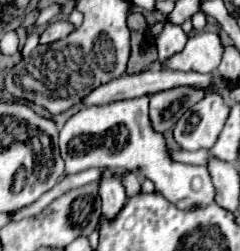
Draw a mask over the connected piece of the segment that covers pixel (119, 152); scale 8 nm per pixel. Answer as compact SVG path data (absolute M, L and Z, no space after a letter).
M149 96L111 102L105 106L89 106L73 114L61 128L61 156L65 158L65 174L85 168L129 168L141 178L149 178L155 190L181 208L205 206L213 202L213 182L207 166L179 164L171 160L165 136L159 134L149 118Z

